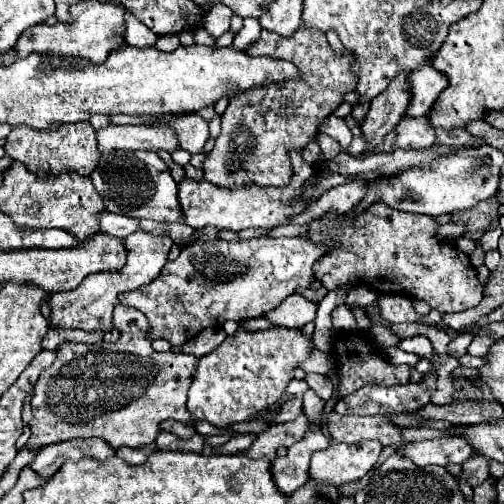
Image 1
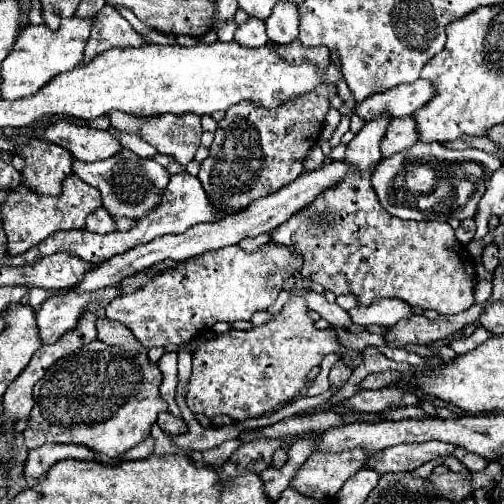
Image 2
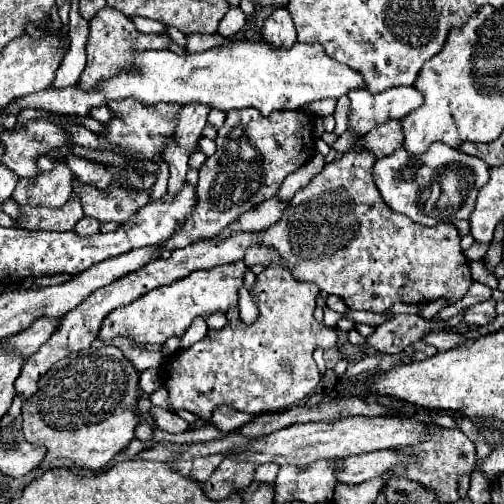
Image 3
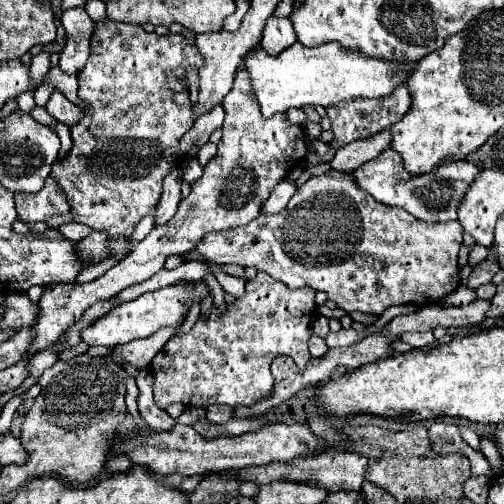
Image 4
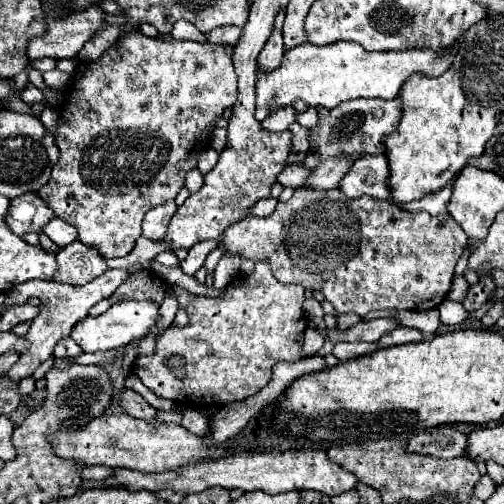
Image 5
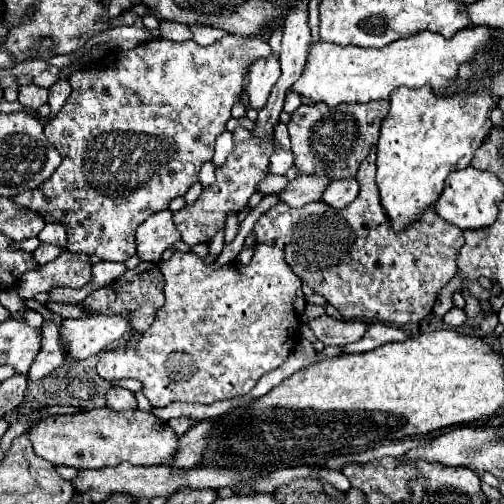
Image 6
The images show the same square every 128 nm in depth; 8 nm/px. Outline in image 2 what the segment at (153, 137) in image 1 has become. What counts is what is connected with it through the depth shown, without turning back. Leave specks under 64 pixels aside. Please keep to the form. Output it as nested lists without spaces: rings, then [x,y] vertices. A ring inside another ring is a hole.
[[[64,120],[46,126],[38,138],[70,150],[74,158],[84,162],[106,160],[120,150],[120,142],[106,130],[76,126]]]

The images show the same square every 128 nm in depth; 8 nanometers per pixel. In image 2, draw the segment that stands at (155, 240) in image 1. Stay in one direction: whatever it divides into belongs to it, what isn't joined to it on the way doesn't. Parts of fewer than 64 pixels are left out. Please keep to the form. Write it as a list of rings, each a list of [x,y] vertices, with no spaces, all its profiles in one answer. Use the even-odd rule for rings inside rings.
[[[118,284],[110,288],[102,288],[98,292],[88,292],[88,294],[68,292],[62,296],[50,296],[36,312],[36,326],[40,330],[40,342],[54,344],[64,332],[70,332],[72,328],[76,328],[80,314],[84,312],[84,306],[90,300],[100,300],[102,308],[98,316],[104,318],[104,306],[112,302],[116,296],[118,296]]]

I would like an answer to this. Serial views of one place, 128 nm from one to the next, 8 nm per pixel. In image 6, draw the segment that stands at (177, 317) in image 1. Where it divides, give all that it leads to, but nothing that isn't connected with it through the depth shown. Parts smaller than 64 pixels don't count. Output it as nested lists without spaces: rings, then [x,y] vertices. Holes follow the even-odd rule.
[[[84,316],[76,320],[62,320],[60,336],[66,354],[76,360],[96,356],[108,344],[130,334],[130,322],[124,316]]]

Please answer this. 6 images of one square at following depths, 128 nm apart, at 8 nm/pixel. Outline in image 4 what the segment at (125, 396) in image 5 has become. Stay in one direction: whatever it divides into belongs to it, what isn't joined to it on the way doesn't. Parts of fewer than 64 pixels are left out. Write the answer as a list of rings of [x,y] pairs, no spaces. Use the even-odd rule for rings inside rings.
[[[148,368],[140,370],[136,382],[138,382],[138,388],[140,388],[138,412],[140,412],[142,420],[146,422],[146,426],[150,426],[154,430],[168,430],[168,428],[172,428],[176,424],[174,418],[170,418],[162,408],[158,408],[154,398],[152,398],[152,372]]]

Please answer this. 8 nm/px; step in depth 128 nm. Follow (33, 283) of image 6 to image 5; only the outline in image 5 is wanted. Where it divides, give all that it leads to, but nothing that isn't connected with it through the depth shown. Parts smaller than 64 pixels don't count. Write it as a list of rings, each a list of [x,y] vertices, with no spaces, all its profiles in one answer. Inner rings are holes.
[[[78,240],[64,246],[56,254],[56,262],[58,262],[58,268],[52,280],[60,284],[72,284],[72,286],[92,282],[108,268],[106,260],[96,250],[80,244]]]

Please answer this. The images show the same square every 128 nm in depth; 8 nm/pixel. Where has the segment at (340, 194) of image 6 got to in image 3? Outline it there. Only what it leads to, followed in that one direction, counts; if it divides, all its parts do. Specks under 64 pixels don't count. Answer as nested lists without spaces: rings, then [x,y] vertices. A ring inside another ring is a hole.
[[[436,142],[428,152],[424,152],[424,156],[414,158],[408,156],[404,148],[398,148],[394,154],[374,162],[372,176],[384,202],[394,212],[404,214],[418,224],[436,226],[440,222],[468,220],[478,190],[488,180],[488,166],[480,158],[468,156],[460,150]]]

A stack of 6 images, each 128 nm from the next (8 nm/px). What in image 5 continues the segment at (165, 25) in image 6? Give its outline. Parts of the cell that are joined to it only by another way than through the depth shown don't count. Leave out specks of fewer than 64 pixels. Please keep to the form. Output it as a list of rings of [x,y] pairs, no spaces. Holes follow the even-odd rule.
[[[178,20],[172,28],[172,38],[176,40],[194,40],[194,42],[206,42],[204,34],[194,28],[194,24],[188,24],[186,20]]]

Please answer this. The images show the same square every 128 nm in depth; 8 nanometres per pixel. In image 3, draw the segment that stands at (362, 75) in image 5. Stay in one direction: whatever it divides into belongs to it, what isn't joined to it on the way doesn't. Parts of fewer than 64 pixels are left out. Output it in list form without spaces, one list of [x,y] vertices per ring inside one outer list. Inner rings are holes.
[[[234,42],[232,46],[220,46],[186,56],[168,50],[136,52],[134,70],[120,70],[114,78],[104,80],[104,84],[96,86],[92,92],[84,92],[78,86],[70,86],[64,90],[46,88],[42,92],[28,94],[12,102],[8,110],[12,114],[18,114],[24,108],[36,108],[64,116],[88,116],[90,108],[102,106],[106,100],[134,96],[142,104],[202,102],[224,112],[250,106],[268,116],[274,110],[300,110],[314,100],[338,100],[340,96],[358,88],[364,88],[364,78],[360,76],[360,72],[330,58],[320,44],[308,46],[296,42],[290,50],[276,50],[264,42]]]

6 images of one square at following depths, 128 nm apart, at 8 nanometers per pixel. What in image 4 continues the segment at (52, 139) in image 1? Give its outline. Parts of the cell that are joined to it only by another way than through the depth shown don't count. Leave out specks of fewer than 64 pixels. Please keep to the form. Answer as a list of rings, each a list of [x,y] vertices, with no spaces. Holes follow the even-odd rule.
[[[48,178],[44,188],[36,194],[14,194],[16,200],[16,212],[18,220],[24,224],[34,222],[46,222],[50,216],[62,216],[68,212],[68,200],[64,200],[64,192],[60,192],[60,186]]]

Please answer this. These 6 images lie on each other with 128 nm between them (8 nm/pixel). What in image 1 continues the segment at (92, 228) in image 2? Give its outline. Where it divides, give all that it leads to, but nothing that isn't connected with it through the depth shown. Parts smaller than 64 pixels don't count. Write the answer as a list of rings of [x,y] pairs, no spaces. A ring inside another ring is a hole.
[[[102,212],[100,214],[100,232],[124,238],[130,236],[132,232],[138,230],[138,220],[132,220],[128,216],[116,216],[112,212]]]

